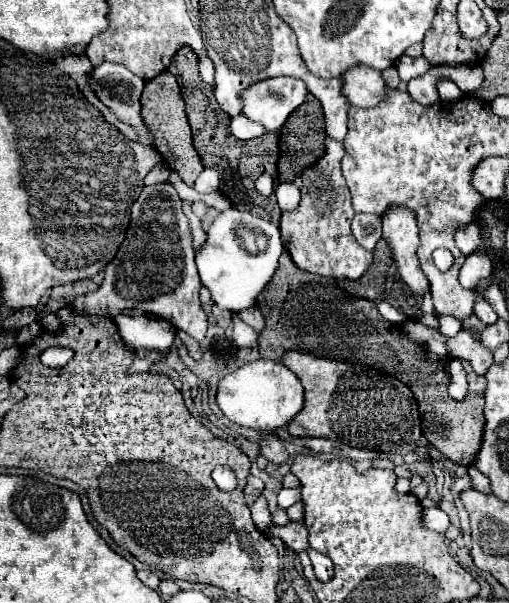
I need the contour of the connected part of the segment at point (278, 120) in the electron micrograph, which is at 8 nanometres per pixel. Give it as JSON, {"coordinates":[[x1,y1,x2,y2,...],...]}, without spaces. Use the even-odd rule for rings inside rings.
{"coordinates":[[298,78,258,80,240,92,242,114,266,130,278,130,290,112,306,100,306,94,308,88]]}

